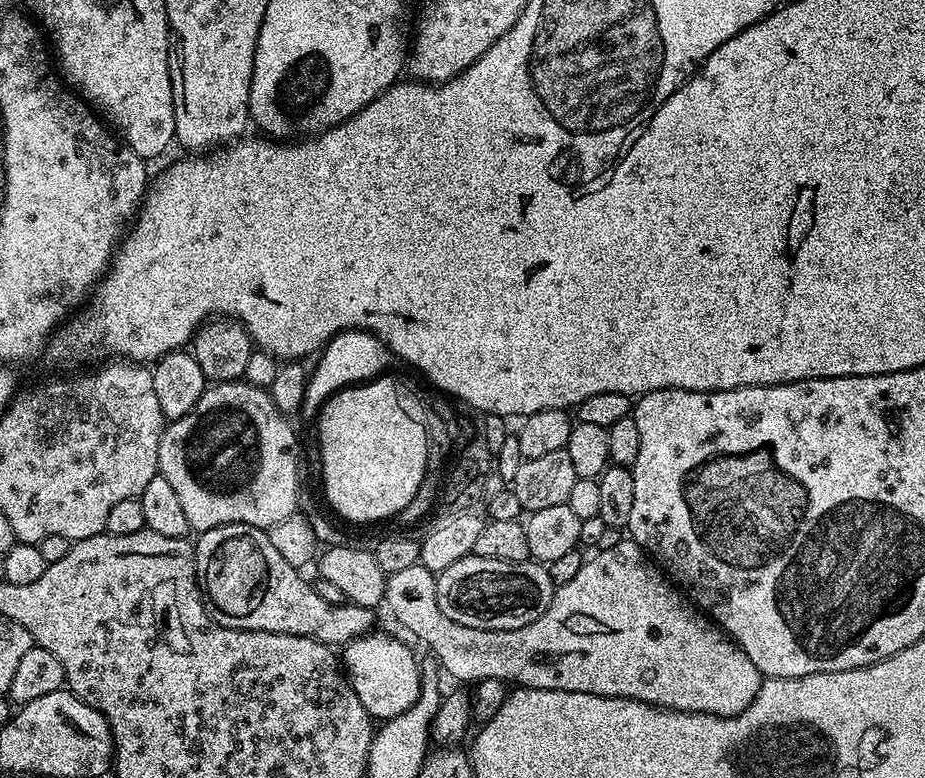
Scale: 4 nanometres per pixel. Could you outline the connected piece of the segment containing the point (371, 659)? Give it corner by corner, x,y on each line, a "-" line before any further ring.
379,630
357,636
343,645
342,668
354,694
358,694
358,702
362,702
373,721
383,722
410,710
422,695
420,668
416,665
415,654
402,641
383,636

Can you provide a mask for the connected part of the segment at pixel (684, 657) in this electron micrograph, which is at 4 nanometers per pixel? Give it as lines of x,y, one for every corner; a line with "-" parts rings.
625,538
618,542
610,550
599,550
596,556
589,555
585,559
582,570
570,578
570,582
559,585
552,593
550,606
534,622
526,626
518,626
514,630
478,630
474,626
462,626
462,622
454,622
442,614
438,606
438,590
436,589
437,573
426,570
426,566
416,563
406,570
398,570
388,576
388,585
384,591
384,604
392,611
392,616
408,632
413,632
420,640
428,643
428,648
436,652
440,664
453,676
456,682
475,682
486,678
498,678
512,686
521,688
541,688
542,690
558,690
559,692
581,692
582,694
594,694
595,696
621,696
627,700
641,700
647,704
653,704
655,708
673,708
679,712
701,712
711,716
737,716
758,698
758,690
762,683
762,677
758,666
750,662
750,658
740,648
735,640
729,638
703,611
689,602
678,591
677,585
655,563
650,562
643,548
631,538

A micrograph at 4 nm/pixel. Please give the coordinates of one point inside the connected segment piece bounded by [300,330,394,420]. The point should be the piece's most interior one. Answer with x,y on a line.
355,356

